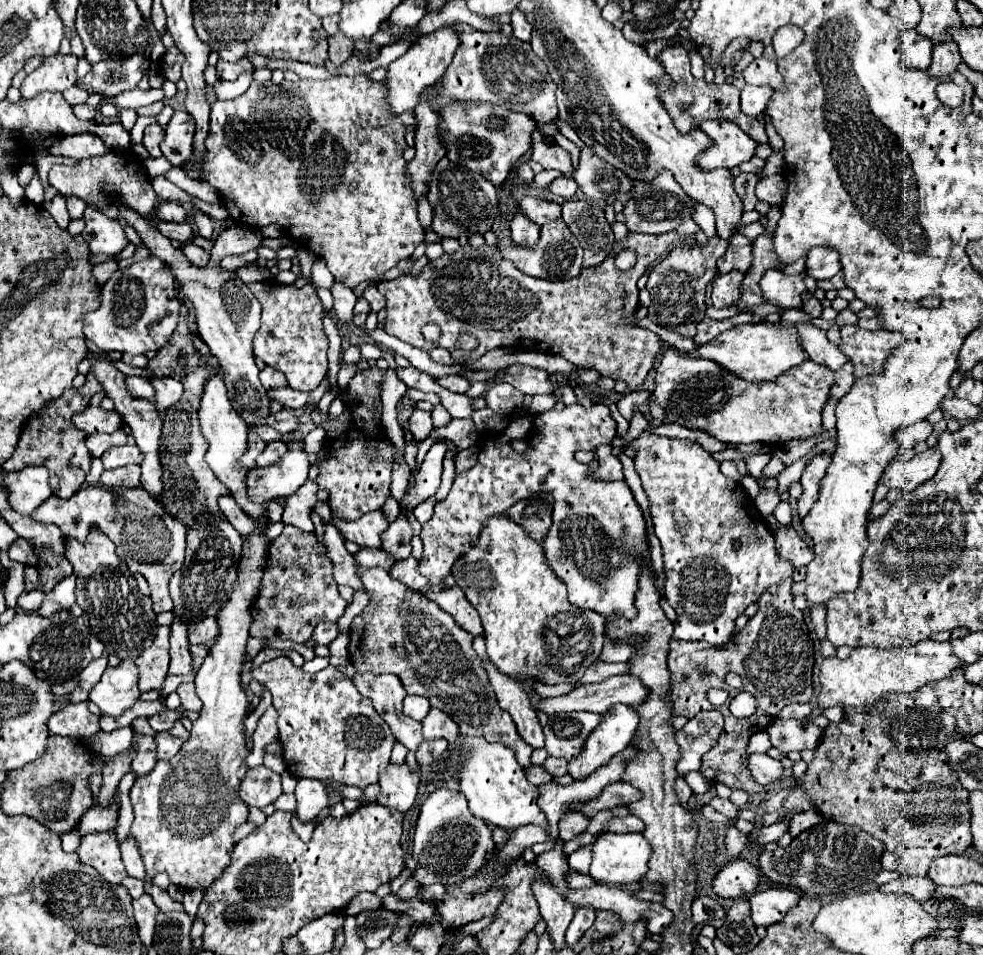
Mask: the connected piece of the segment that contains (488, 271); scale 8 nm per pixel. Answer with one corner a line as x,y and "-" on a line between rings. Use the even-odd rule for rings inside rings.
685,219
681,231
669,235
629,233
627,239
613,245
609,259
605,259
601,267
587,267
577,279
569,281
541,281
529,277
503,259
499,247
473,247
467,243
451,255
443,253
429,261
419,275
401,275
377,285
387,299
385,331
423,351
445,347
457,363
475,361
495,347
555,353
577,367
593,367
603,377
621,379
627,383
629,391
633,391
641,387
661,349
655,333
631,325
639,303
637,281
679,237
697,245
707,243
705,233
693,219
-
623,249
633,249
637,253
637,263
629,271
615,267
615,259
-
427,323
439,325
439,341
431,343
423,337
421,327
-
461,335
477,337
479,347
463,351
457,345

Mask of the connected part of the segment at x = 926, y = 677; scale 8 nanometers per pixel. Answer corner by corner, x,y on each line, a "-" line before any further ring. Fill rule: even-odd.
919,641
911,647
897,647
897,649
877,649
877,647
859,647
853,649
847,659
827,657
821,663
821,691
817,695
817,707
827,709
835,705
871,705
883,693
897,691
897,693
911,693
923,683
937,681
949,677
953,669
961,667
951,653
951,645
937,643
937,641

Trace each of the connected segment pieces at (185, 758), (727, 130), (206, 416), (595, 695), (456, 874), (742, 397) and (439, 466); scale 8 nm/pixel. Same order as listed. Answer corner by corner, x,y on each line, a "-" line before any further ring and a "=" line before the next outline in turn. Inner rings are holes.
255,531
247,537
247,543
243,545
243,559
239,567
237,587
233,589
233,595
229,597
229,603
217,613
219,623
219,641
211,645
209,655
205,657
201,669
195,675
197,695
203,701
203,709
199,713
199,719
193,721
191,737
183,743
181,751
169,759
169,761
157,761
153,771
137,777
135,785
131,787
131,805
133,805
133,825
131,825
131,837
135,839
141,859
145,863
145,871
149,877
165,871
171,879
171,883
177,883
185,889
205,889
221,871
227,867
231,859
231,849
235,847
233,833
235,829
247,821
247,805
237,795
239,783
247,771
245,757
245,737
243,737
243,719
247,715
247,695
241,687
241,663
245,657
245,643
249,639
249,603
253,603
253,595
257,595
257,587
261,581
261,571
267,563
267,539
263,537
263,531
=
705,121
701,123
701,129
713,139
713,147
709,147
709,151
697,159
697,163
701,163
705,169
733,169
749,161
759,145
731,121
=
211,375
207,379
207,383
203,387
203,395
201,395
197,417
199,417
201,433
203,433
203,437
209,443
207,465
215,471
215,475
221,479
221,483
225,483
231,489
233,497
237,499
237,503
241,505
241,509
245,513
251,513
255,517
265,517
265,503
263,505
249,503
249,499
245,495
245,475
247,475
247,471
237,463
237,459
241,457
241,451
245,451
245,447
247,447
247,431
249,429
243,423
243,419
237,415
237,411
233,409
231,401
227,397
225,383
223,383
223,379
219,375
=
613,675
601,683
579,685
571,693
543,699
539,709
547,715
561,713
561,711
595,711
603,713
613,703
625,703
631,707
641,705
649,697
649,687
635,675
=
437,789
423,803
415,825
413,859
417,869
413,877
419,881
419,885
431,885
437,881
443,885
457,883
457,879
477,873
485,859
493,853
493,847
495,843
491,839
489,825
469,811
465,795
459,791
=
669,347
661,357
661,365
657,367
655,383
657,385
653,395
657,405
665,411
667,421
679,423
687,429
705,431
723,443
765,443
773,449
781,449
791,439
809,439
821,431
821,409
829,397
833,373
827,367
821,367
819,363
807,359
805,363
793,367
793,371
787,371
775,381
755,383
729,373
711,359
691,357
685,355
685,351
=
435,439
435,443
431,445
431,449
425,455
425,461
423,461
419,473
417,473
415,485
411,487
409,495
399,501
401,507
407,507
407,509
415,507
423,499
427,499
427,497
431,497
431,495
437,493
437,489
441,485
445,451
447,451
447,439

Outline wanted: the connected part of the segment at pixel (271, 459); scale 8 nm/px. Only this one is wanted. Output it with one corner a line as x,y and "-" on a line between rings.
273,441
273,443
267,443
267,449
257,457
257,467
267,467
267,465
273,465
277,463
283,455
287,453
287,445
283,441

